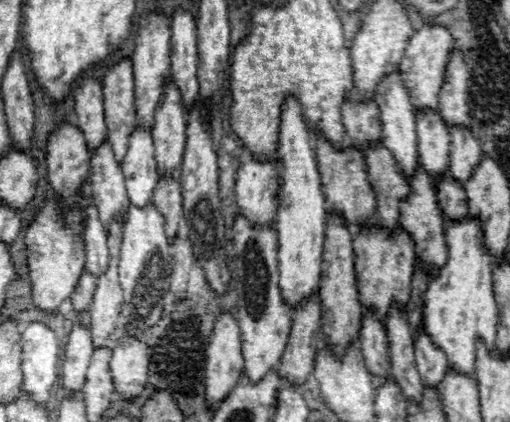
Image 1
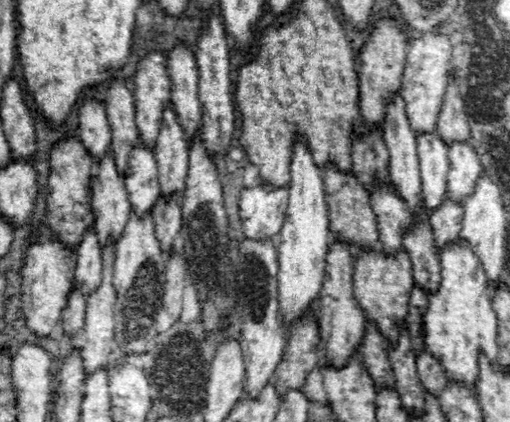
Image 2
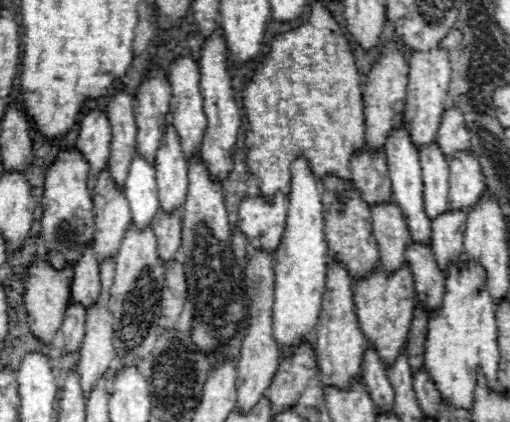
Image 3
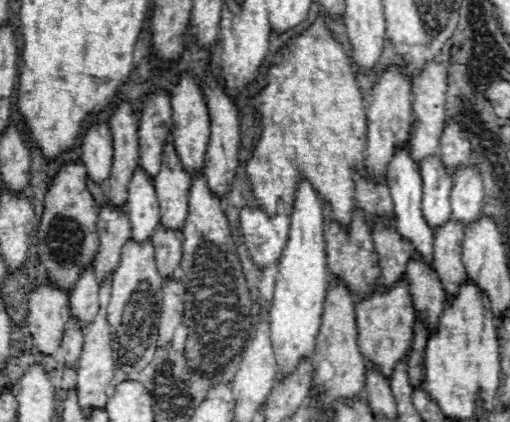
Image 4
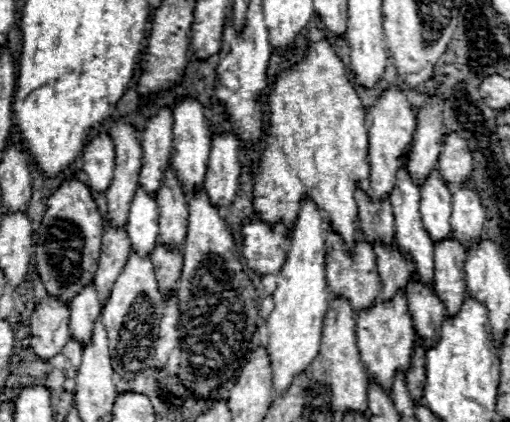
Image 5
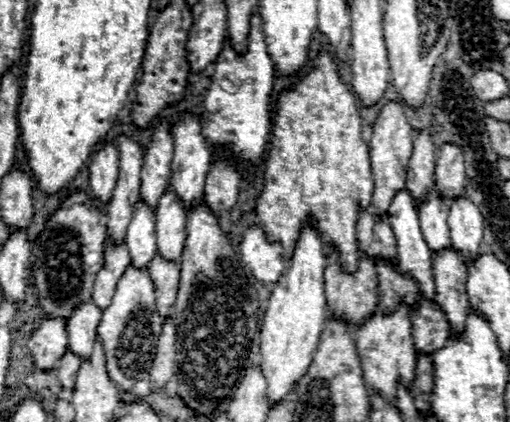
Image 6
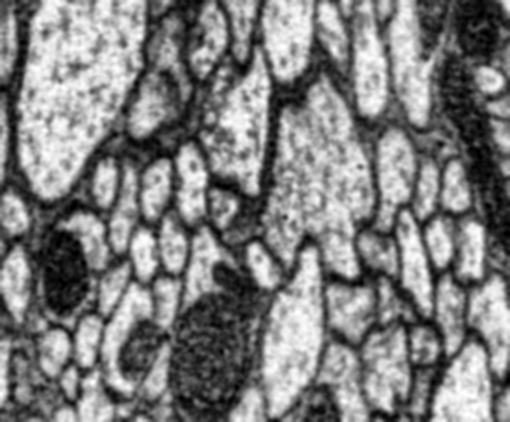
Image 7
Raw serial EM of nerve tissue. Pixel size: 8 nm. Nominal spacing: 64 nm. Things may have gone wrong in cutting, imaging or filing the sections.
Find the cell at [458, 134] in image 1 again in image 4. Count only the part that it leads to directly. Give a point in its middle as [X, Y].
[466, 199]

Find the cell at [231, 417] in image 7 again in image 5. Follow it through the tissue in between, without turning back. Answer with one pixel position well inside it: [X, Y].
[253, 395]

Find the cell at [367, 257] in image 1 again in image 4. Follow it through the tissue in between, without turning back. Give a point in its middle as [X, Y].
[386, 321]

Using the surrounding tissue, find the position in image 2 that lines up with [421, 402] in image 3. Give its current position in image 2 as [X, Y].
[425, 396]

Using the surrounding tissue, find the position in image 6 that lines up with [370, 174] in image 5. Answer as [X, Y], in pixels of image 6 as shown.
[368, 172]

